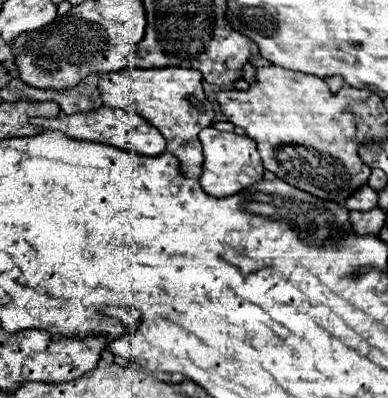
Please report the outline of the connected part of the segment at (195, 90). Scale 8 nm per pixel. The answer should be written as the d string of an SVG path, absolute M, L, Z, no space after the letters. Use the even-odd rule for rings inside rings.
M128 67L116 73L102 75L98 89L104 105L140 113L164 135L166 151L178 157L180 171L184 177L190 177L190 179L200 177L204 155L202 155L202 145L198 141L198 133L204 127L212 125L216 113L212 103L204 95L202 75L196 69L166 67L166 69L144 71L144 69Z

